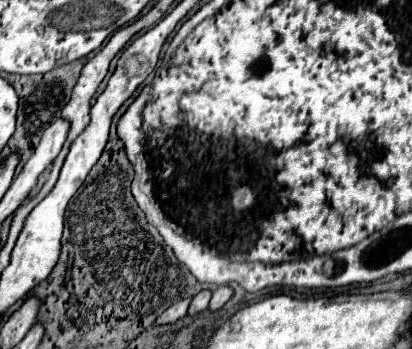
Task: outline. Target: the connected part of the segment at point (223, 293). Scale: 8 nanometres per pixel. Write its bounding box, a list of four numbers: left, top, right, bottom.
[210,286,232,312]

